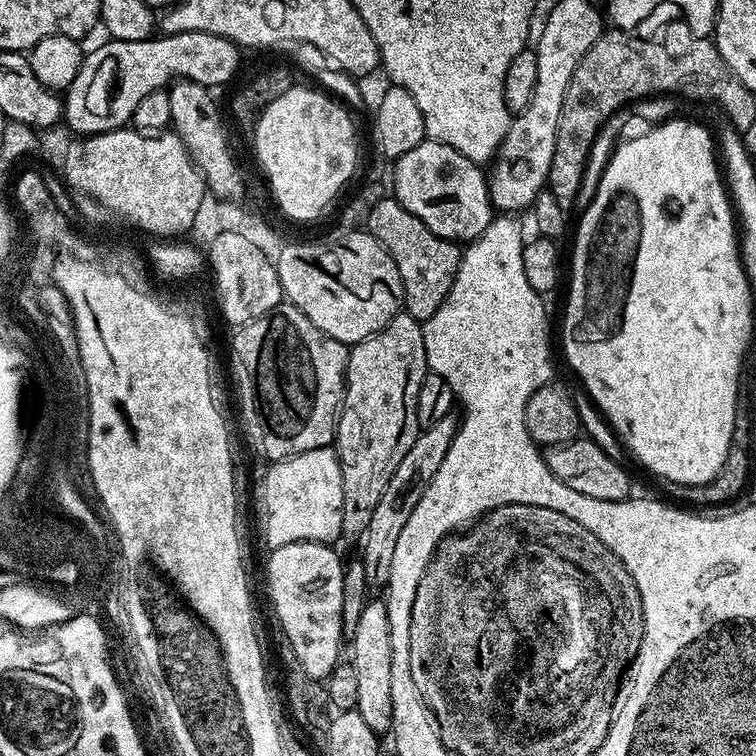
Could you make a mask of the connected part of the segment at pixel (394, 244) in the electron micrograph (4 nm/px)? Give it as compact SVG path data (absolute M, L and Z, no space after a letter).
M385 198L370 210L370 218L366 230L394 258L394 266L398 266L398 274L404 287L403 311L415 320L426 321L438 314L438 306L446 302L450 290L456 281L460 269L462 248L459 243L438 238L434 230L430 230L410 210L406 210L395 198Z

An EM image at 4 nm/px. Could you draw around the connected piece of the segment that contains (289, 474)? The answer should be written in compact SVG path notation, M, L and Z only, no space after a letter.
M331 447L278 460L264 476L264 540L277 548L290 542L317 540L328 544L341 539L336 531L336 500L342 498L342 474Z

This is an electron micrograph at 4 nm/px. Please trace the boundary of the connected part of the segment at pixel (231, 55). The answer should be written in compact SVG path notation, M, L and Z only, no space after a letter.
M183 32L182 34L170 34L169 36L163 34L153 35L151 40L139 40L138 42L122 42L121 40L109 39L108 44L100 44L93 52L89 51L85 55L82 66L78 70L78 74L74 78L74 82L70 82L70 86L63 93L62 96L62 120L68 128L77 137L83 138L85 136L97 136L103 132L113 132L116 128L123 128L131 121L134 110L138 110L138 102L142 102L142 98L146 98L146 94L154 94L154 90L165 90L175 80L189 80L190 82L198 82L202 86L211 88L213 90L219 89L219 84L224 84L236 71L240 68L241 49L233 42L222 38L218 34L202 34L201 32Z

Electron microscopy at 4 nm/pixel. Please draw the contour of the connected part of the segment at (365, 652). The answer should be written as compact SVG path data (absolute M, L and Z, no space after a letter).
M372 598L364 605L362 614L358 618L358 626L350 629L350 640L352 636L352 662L355 673L358 674L358 700L355 711L362 714L366 721L366 726L374 730L377 734L386 734L392 732L392 707L390 706L390 618L386 614L386 606L383 599Z

